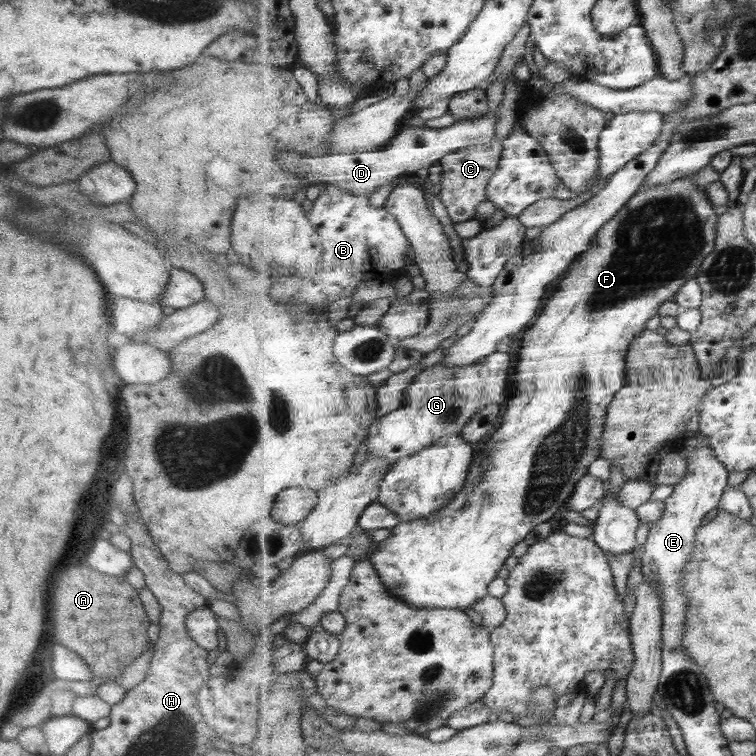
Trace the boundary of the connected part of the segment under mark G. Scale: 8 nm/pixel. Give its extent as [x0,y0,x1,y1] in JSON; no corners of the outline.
[366,351,515,471]

